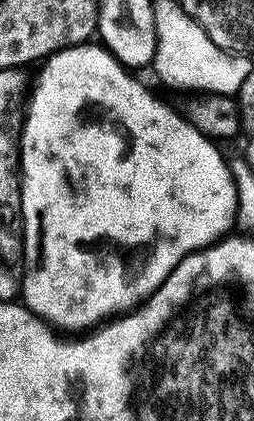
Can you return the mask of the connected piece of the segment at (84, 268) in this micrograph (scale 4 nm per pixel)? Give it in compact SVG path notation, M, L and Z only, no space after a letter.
M86 42L84 44L76 44L73 48L63 48L60 52L53 53L40 65L41 73L37 76L37 85L32 85L31 91L27 96L27 107L23 112L23 123L21 125L21 142L19 145L19 175L21 177L21 227L25 230L25 250L23 253L23 265L25 264L25 277L22 275L19 280L19 292L23 297L23 303L30 312L34 312L40 316L42 320L50 325L61 328L85 328L81 330L89 330L94 326L100 325L102 322L108 321L110 318L116 317L118 314L124 314L130 310L136 309L151 293L155 292L160 284L165 281L175 270L175 266L179 266L179 262L183 262L183 258L187 258L193 252L200 252L203 248L208 248L211 244L216 244L226 235L225 232L229 227L234 227L237 218L237 194L236 183L232 178L232 172L229 169L226 157L221 157L221 152L208 140L210 137L204 131L200 132L195 125L189 120L184 120L179 113L173 108L168 108L161 100L156 100L139 81L136 80L134 73L125 65L119 63L109 52L109 49L97 42Z

